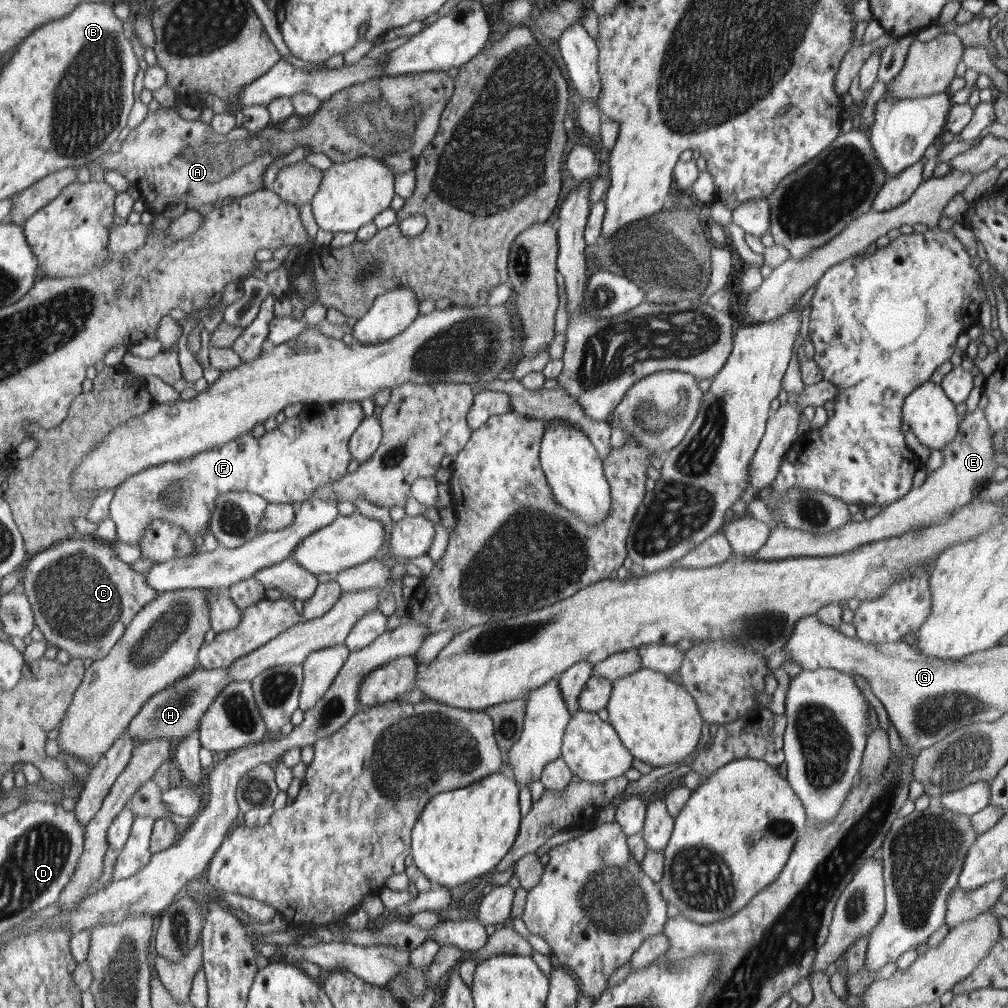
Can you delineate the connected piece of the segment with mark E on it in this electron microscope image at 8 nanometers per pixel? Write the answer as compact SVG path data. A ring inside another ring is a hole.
M978 407L973 413L967 414L964 418L961 417L956 438L948 446L942 448L942 455L944 455L942 466L928 473L920 487L910 489L906 496L883 507L876 517L870 520L865 519L860 523L848 522L838 530L824 534L776 526L771 530L766 544L748 558L771 561L800 556L836 556L877 540L900 536L909 530L914 530L914 527L918 525L928 526L940 522L950 517L952 511L970 503L974 494L979 492L979 488L992 480L995 469L1000 465L995 460L993 436L988 426L986 408Z

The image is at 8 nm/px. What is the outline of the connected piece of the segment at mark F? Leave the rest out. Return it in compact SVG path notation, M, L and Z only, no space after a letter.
M360 401L309 404L299 416L286 418L282 424L278 424L272 431L266 431L260 438L256 438L252 432L242 434L236 440L222 444L222 447L212 446L210 450L178 460L176 463L166 462L146 468L145 471L138 472L138 475L130 476L124 483L119 484L114 492L108 512L109 518L116 526L117 540L130 545L138 544L146 526L152 520L173 522L181 526L182 533L188 533L192 540L196 535L204 536L208 532L218 495L230 491L248 491L262 496L268 503L303 503L308 498L313 498L312 493L315 493L319 486L338 481L348 474L348 465L353 457L349 442L364 420Z

